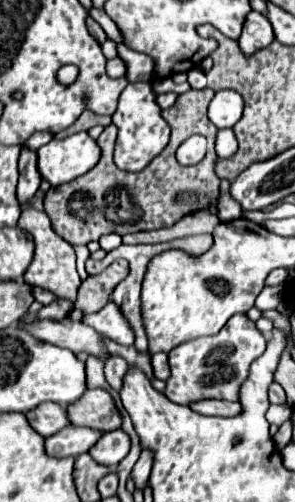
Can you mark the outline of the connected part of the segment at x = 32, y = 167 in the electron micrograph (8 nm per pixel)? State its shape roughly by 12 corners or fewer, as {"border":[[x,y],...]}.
{"border":[[20,153],[18,201],[28,201],[40,187],[38,155]]}

